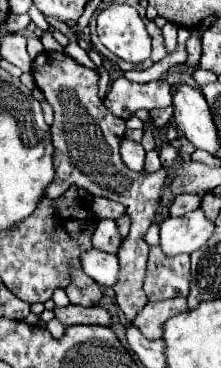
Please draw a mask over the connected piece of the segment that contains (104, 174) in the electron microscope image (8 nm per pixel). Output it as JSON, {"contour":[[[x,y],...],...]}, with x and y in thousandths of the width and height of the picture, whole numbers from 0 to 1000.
{"contour":[[[195,139],[149,166],[149,209],[204,269],[249,296],[249,329],[231,340],[249,394],[249,486],[213,508],[213,535],[276,535],[321,503],[339,503],[357,514],[394,514],[430,535],[484,535],[557,552],[575,579],[593,584],[593,628],[557,655],[548,688],[529,688],[529,698],[548,704],[548,769],[529,769],[520,780],[520,818],[566,861],[602,872],[602,856],[620,856],[620,845],[665,823],[665,802],[647,791],[674,698],[656,633],[719,579],[729,524],[765,497],[774,465],[756,454],[729,454],[701,470],[611,470],[566,454],[538,421],[538,389],[575,345],[557,323],[529,323],[466,285],[448,264],[457,204],[439,193],[357,177],[303,144]]]}

